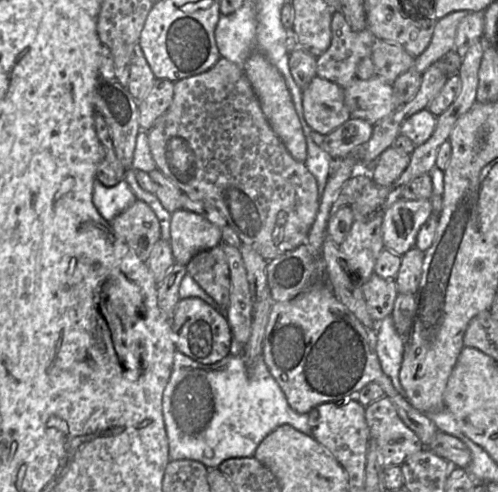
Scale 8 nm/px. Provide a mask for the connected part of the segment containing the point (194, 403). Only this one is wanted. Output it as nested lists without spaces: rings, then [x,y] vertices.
[[[233,339],[230,354],[214,364],[202,364],[180,351],[174,354],[172,373],[162,397],[162,412],[169,445],[169,459],[195,460],[208,469],[229,458],[254,456],[260,442],[277,427],[288,424],[306,435],[311,435],[307,414],[294,411],[277,381],[269,372],[261,355],[252,370],[244,362],[243,346]]]

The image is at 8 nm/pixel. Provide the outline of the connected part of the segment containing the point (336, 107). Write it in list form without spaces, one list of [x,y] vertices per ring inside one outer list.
[[[319,76],[302,90],[302,105],[309,127],[323,136],[351,118],[345,104],[344,88]]]

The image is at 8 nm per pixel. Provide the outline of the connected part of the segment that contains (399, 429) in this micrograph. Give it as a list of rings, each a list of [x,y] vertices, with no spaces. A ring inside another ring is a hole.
[[[387,396],[365,407],[370,439],[377,444],[383,468],[400,466],[404,460],[424,449],[418,436],[400,419]]]

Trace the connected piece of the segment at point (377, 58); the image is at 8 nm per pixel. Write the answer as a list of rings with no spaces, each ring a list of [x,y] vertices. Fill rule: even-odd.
[[[377,39],[372,47],[372,61],[377,76],[389,83],[414,65],[415,58],[403,47],[383,39]]]

